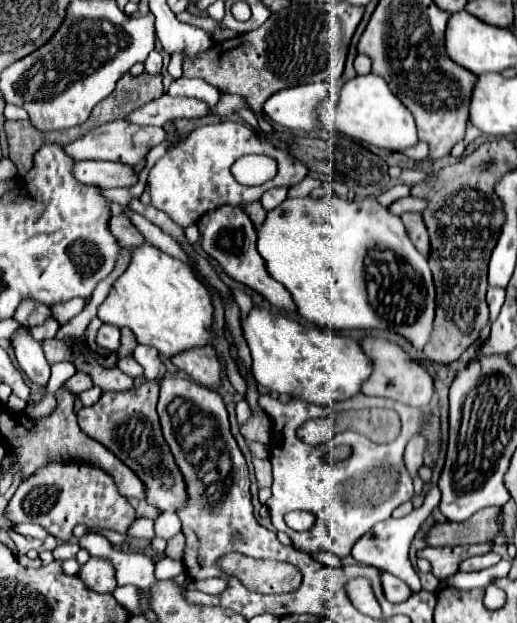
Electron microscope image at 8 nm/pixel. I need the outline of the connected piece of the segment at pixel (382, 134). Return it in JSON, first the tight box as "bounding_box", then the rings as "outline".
{"bounding_box":[318,72,418,152],"outline":[[[372,72],[366,76],[356,76],[354,80],[346,82],[340,90],[340,102],[334,108],[334,112],[330,110],[330,106],[330,102],[322,102],[322,106],[318,106],[318,120],[330,132],[344,132],[354,141],[380,146],[394,152],[402,152],[418,142],[418,128],[414,116],[390,92],[384,78]]]}

